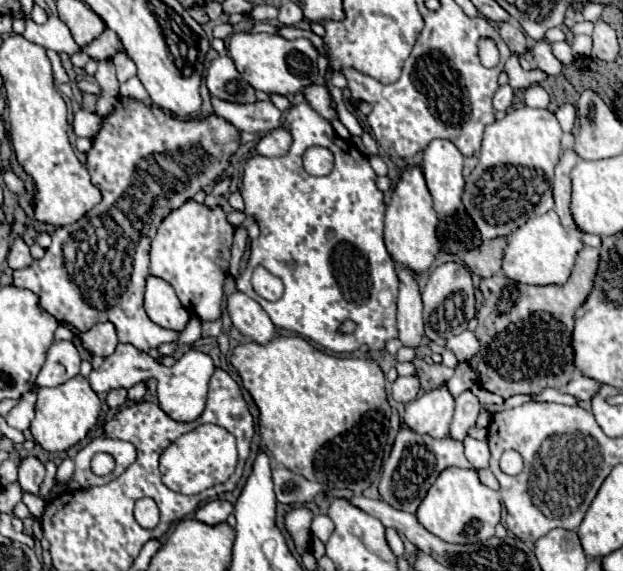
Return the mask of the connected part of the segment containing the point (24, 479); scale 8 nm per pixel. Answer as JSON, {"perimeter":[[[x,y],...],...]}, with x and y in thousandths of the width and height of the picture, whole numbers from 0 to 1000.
{"perimeter":[[[42,799],[29,816],[29,844],[39,862],[61,869],[71,844],[71,813],[55,799]]]}

